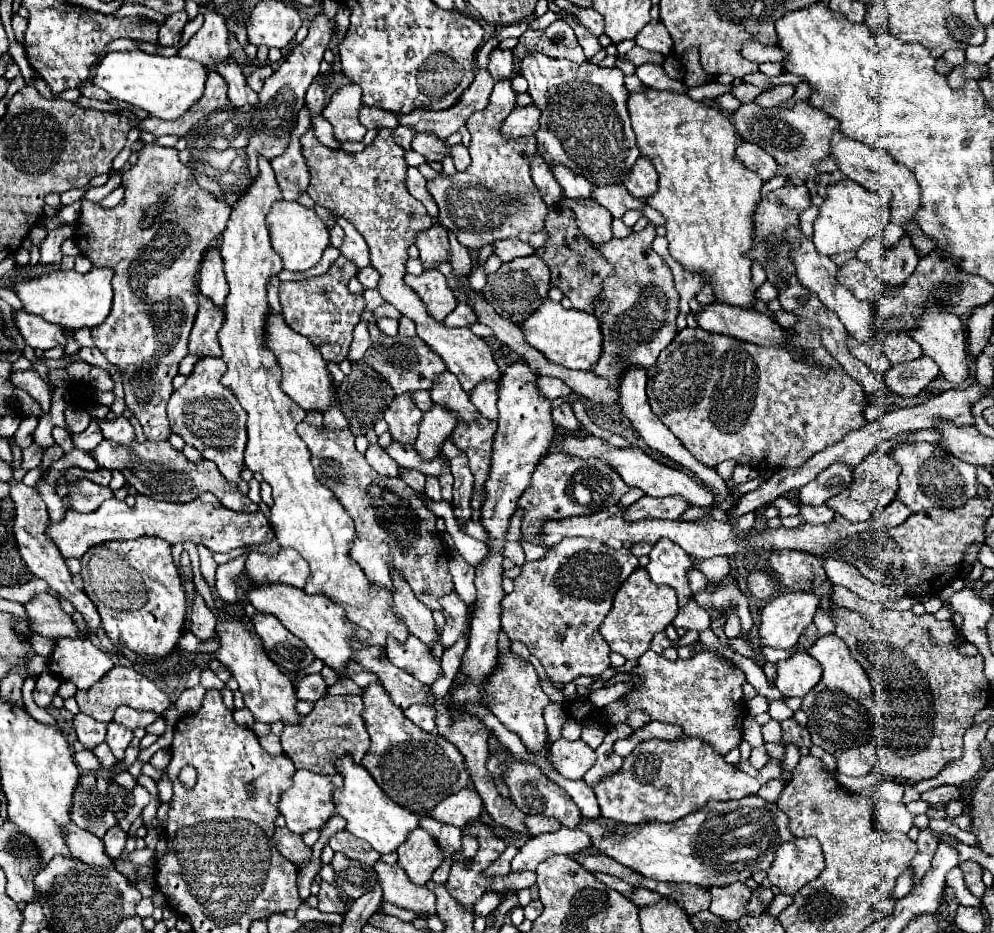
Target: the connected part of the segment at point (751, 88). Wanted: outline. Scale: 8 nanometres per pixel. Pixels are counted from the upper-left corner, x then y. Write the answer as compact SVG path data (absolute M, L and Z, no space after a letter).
M740 84L740 86L734 86L734 88L732 88L732 94L734 94L742 104L752 102L752 98L756 98L760 92L762 92L762 90L760 90L758 86L754 86L754 84Z

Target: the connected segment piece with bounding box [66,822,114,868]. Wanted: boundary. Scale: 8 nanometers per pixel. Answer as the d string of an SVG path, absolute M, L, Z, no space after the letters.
M72 822L66 828L66 842L72 850L72 856L82 860L84 864L90 864L92 868L114 868L114 860L106 856L104 842Z

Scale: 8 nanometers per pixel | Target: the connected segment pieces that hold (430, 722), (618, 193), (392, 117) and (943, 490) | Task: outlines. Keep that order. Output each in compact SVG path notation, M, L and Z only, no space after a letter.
M412 704L404 714L424 732L434 732L434 704Z
M620 184L618 186L598 186L598 188L594 188L594 198L596 198L598 204L602 204L606 210L610 210L610 214L614 218L622 218L626 210L644 208L646 206L644 200L636 200Z
M364 106L360 110L360 122L366 128L396 128L398 126L398 114L388 110L378 110L372 106Z
M902 444L900 446L900 486L896 498L900 498L912 512L930 508L960 508L966 500L976 496L976 468L966 464L934 444Z

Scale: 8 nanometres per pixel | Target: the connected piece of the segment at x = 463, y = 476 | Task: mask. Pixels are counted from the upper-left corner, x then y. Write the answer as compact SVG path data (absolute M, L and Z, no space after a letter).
M452 438L442 444L442 454L450 460L450 470L454 476L454 516L458 524L470 520L470 498L474 488L474 476L466 464L466 452L460 452Z

